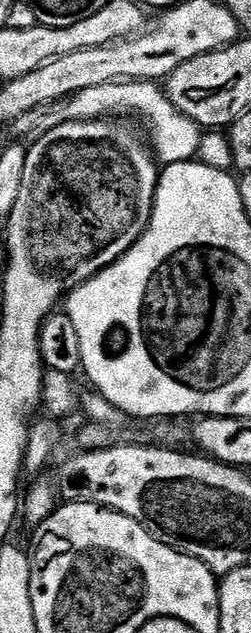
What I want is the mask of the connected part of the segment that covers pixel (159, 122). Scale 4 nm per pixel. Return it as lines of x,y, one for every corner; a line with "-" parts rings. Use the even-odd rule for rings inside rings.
125,80
97,84
94,88
82,88
82,92
67,99
67,117
74,122
93,122
96,118
124,116
120,114
141,114
152,125
150,149
157,163
173,166
197,157
196,149
200,146
201,127
184,114
179,114
168,101
165,91
159,85
148,80

